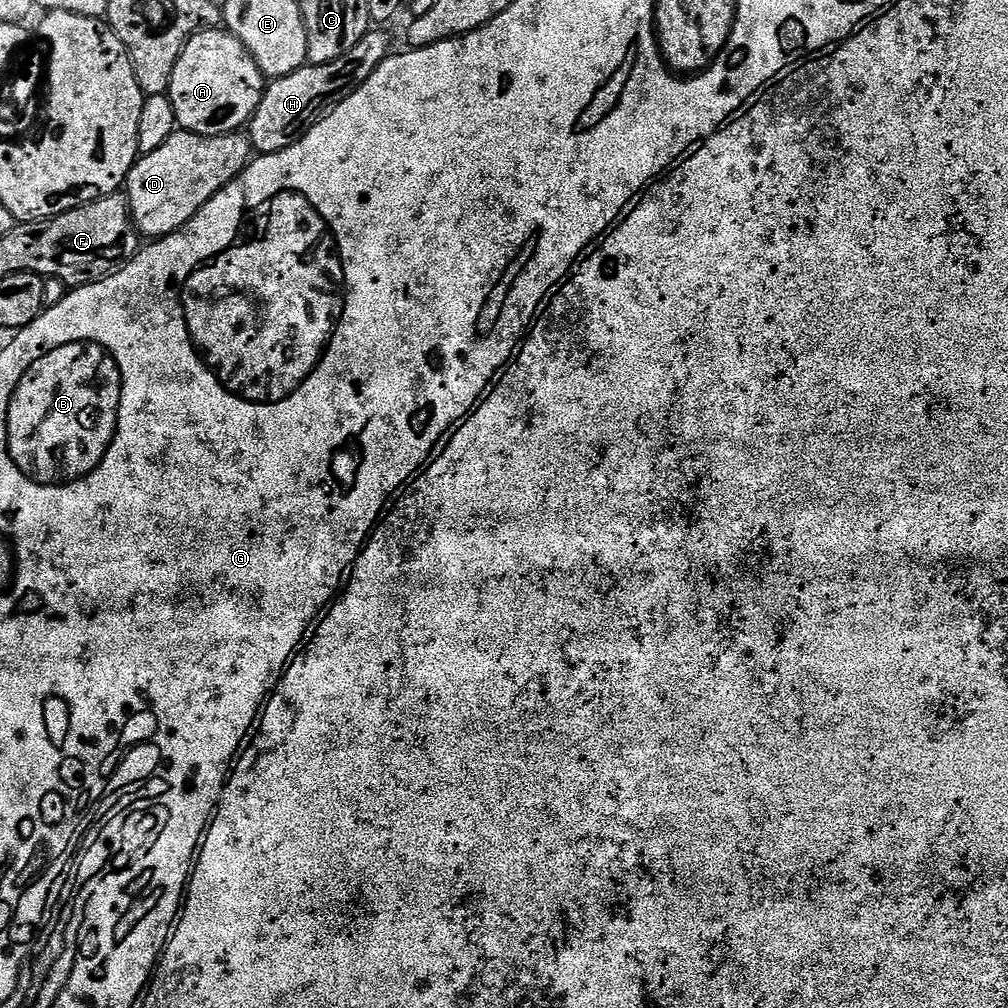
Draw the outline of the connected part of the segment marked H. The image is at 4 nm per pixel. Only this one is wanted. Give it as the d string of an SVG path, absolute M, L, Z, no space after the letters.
M369 30L342 58L325 64L308 64L285 76L275 77L265 87L264 97L256 112L246 125L246 135L255 151L280 152L299 140L317 120L341 104L347 96L354 94L358 86L378 70L378 66L393 51L392 40L384 30Z

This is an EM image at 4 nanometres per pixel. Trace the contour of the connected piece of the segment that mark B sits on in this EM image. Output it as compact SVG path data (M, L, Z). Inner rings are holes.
M67 344L58 346L58 350L43 353L22 374L22 382L18 382L18 390L14 390L14 398L10 398L8 411L8 449L10 458L27 476L40 484L64 484L64 468L68 472L76 472L76 464L72 464L72 452L76 448L96 448L96 400L120 400L120 371L114 358L101 344Z

